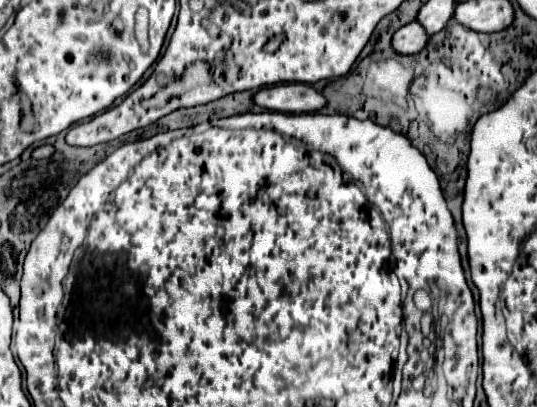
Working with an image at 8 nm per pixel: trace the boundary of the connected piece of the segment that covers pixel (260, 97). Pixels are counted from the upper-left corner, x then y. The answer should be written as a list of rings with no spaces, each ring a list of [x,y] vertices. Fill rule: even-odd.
[[[276,84],[262,88],[252,96],[252,102],[276,112],[314,112],[326,104],[324,96],[308,84]]]

